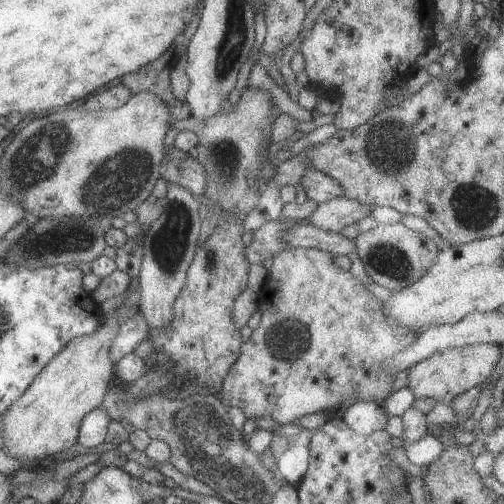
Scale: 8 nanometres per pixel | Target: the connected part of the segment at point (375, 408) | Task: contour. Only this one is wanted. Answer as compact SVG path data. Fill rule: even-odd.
M355 401L340 416L353 432L360 435L381 431L389 417L385 408L373 401Z

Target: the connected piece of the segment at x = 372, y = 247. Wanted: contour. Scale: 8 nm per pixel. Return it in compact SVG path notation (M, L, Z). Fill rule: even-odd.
M403 223L377 224L366 233L360 233L353 239L355 252L363 264L366 278L387 290L400 291L420 279L436 260L438 250L432 240L420 232L407 228Z

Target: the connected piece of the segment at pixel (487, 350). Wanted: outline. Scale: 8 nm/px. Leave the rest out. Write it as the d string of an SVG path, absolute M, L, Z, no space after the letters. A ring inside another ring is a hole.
M477 343L435 351L411 366L407 375L407 388L411 390L415 399L431 396L437 402L447 404L454 396L481 385L489 378L491 370L499 360L500 348L501 346L495 343Z

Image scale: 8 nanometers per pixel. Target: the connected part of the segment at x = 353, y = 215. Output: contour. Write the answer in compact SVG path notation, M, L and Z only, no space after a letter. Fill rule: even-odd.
M345 196L335 197L319 203L314 212L305 220L323 230L341 232L349 224L370 216L373 206L362 205L358 200Z

